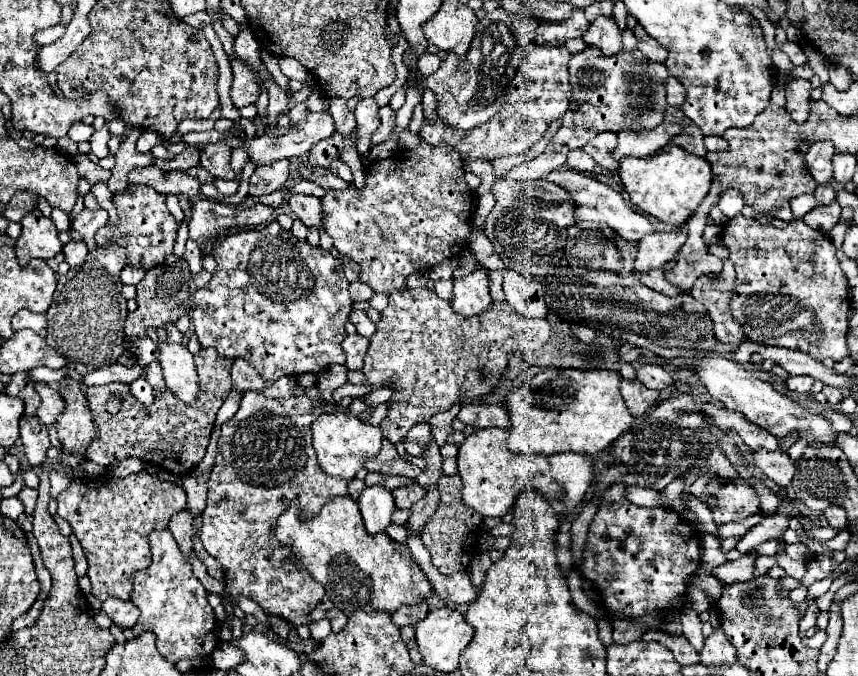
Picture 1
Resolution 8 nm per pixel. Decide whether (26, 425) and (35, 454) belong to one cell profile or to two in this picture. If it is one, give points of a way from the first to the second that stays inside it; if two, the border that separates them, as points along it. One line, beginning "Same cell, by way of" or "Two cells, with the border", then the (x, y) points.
Same cell, by way of (31, 440)

